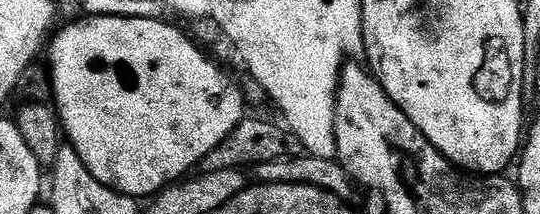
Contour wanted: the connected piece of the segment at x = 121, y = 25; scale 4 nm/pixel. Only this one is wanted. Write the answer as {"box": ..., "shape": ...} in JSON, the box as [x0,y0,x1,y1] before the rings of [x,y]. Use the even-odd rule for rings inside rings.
{"box":[49,16,245,198],"shape":[[[87,16],[86,18],[80,18],[76,24],[71,24],[68,28],[63,28],[59,33],[56,31],[54,33],[53,39],[49,44],[49,52],[51,48],[51,68],[49,67],[49,79],[51,82],[51,91],[53,93],[53,104],[59,113],[59,122],[62,131],[65,133],[69,139],[70,147],[77,150],[77,154],[81,158],[81,162],[85,162],[85,166],[89,170],[89,174],[93,174],[93,178],[97,178],[97,182],[101,182],[107,188],[113,189],[115,192],[119,192],[122,196],[133,196],[136,198],[142,198],[142,196],[147,196],[146,198],[154,197],[156,194],[163,191],[165,188],[171,187],[172,184],[182,181],[184,177],[188,175],[187,172],[190,168],[199,168],[203,163],[203,159],[210,154],[210,152],[217,146],[221,146],[221,142],[225,142],[225,138],[229,138],[229,134],[236,128],[236,126],[245,119],[245,112],[243,112],[243,104],[245,105],[245,92],[242,87],[238,88],[185,33],[179,28],[174,28],[171,24],[166,24],[163,20],[157,20],[157,18],[152,17],[97,17],[97,16]]]}

